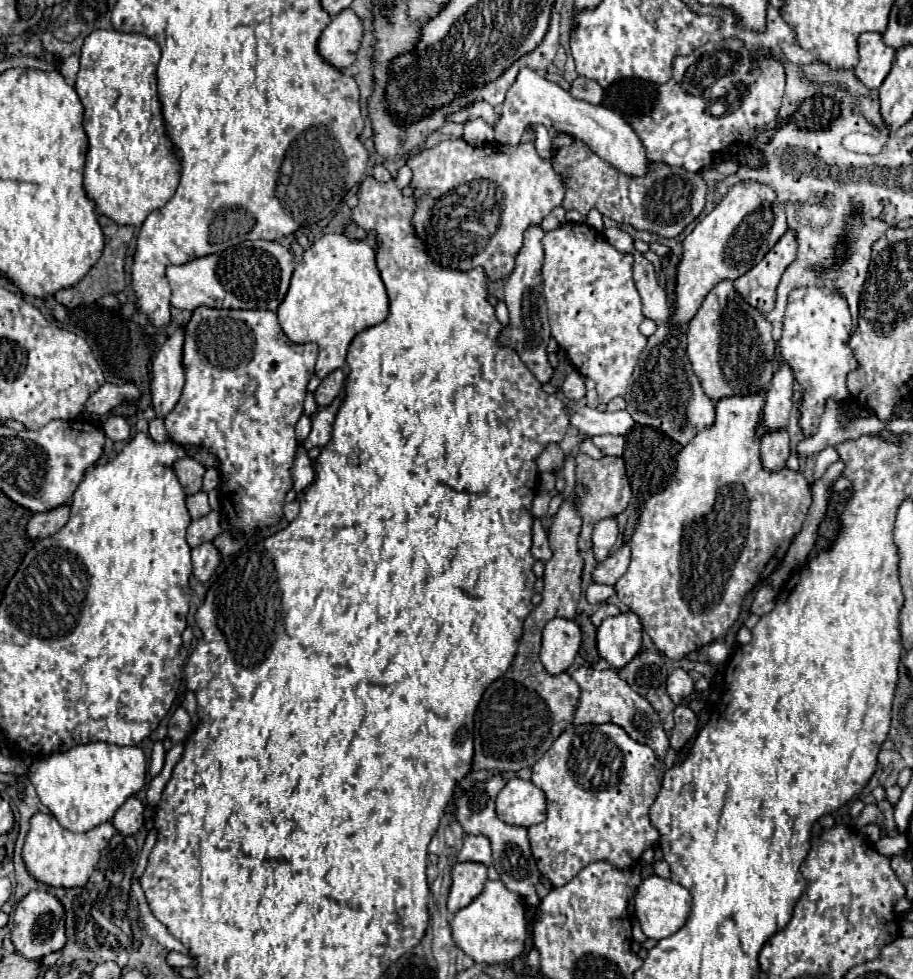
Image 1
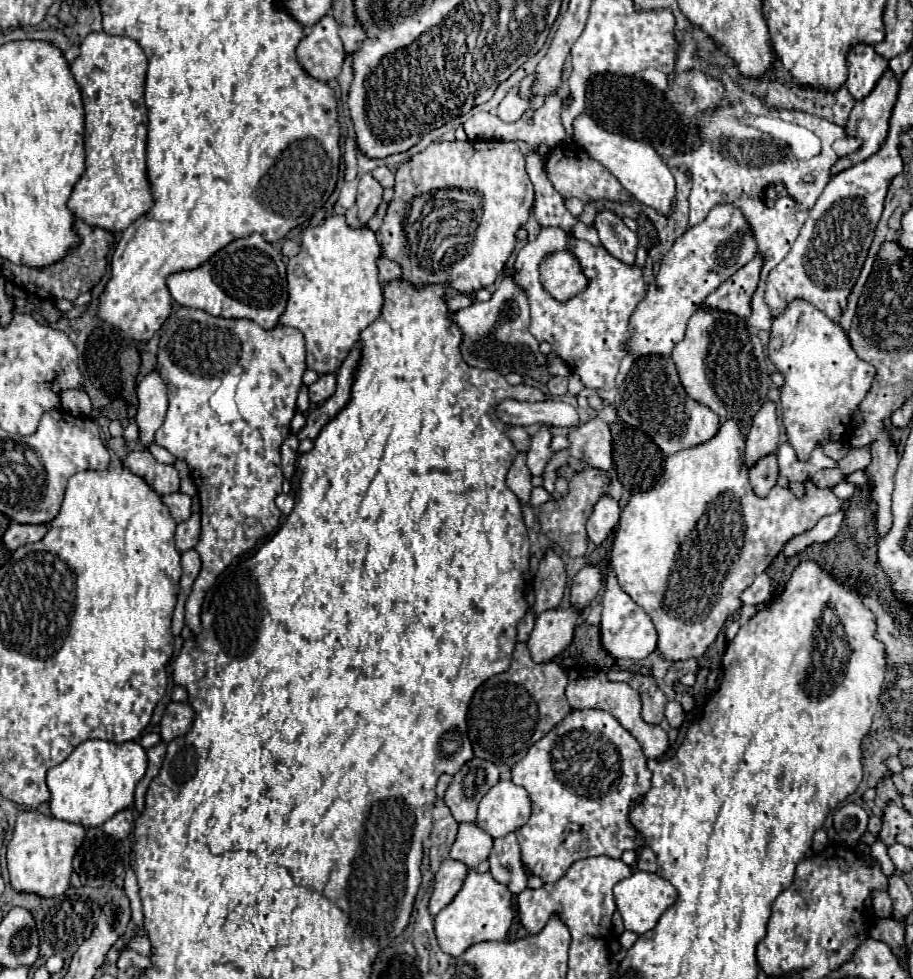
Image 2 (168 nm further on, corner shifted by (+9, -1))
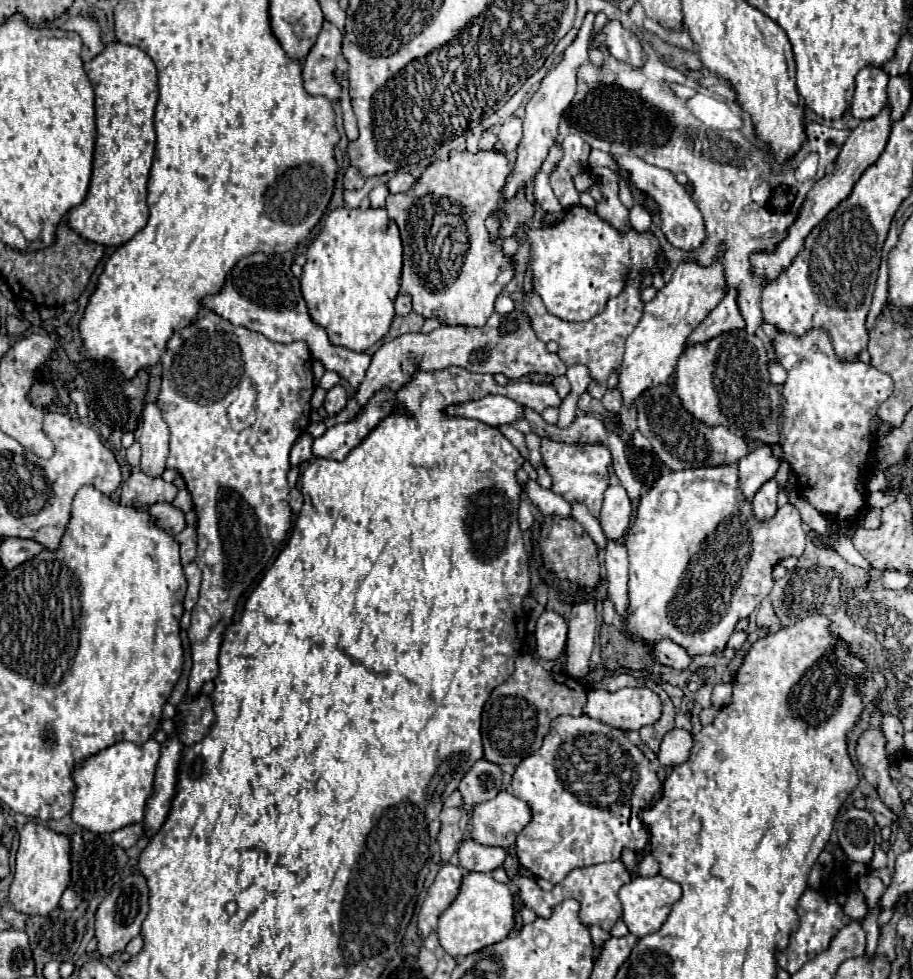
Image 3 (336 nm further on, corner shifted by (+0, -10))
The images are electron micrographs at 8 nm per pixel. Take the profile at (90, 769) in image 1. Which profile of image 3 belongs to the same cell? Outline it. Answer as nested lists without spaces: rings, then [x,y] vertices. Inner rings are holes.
[[[148,739],[142,745],[120,741],[104,751],[88,757],[74,771],[76,799],[72,809],[72,821],[94,833],[114,833],[124,825],[140,823],[148,797],[154,793],[154,773],[160,757],[160,743]]]

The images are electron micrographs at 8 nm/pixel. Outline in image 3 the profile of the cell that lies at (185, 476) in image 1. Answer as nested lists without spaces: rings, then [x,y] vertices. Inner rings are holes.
[[[132,469],[128,481],[120,487],[120,503],[134,507],[148,507],[152,503],[170,503],[178,489],[162,477],[148,477],[140,469]]]

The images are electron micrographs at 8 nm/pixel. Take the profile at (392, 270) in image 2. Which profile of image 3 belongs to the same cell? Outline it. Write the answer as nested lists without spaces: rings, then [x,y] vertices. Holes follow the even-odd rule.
[[[400,293],[400,295],[396,297],[396,315],[400,315],[400,317],[406,317],[410,311],[412,311],[410,297],[408,297],[408,295],[404,295],[404,293]]]

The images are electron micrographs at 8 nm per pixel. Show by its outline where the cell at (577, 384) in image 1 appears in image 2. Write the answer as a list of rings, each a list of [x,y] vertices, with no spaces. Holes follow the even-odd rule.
[[[555,376],[555,378],[551,378],[551,380],[547,382],[547,388],[549,388],[549,392],[551,392],[553,396],[563,396],[563,394],[567,394],[567,378]]]

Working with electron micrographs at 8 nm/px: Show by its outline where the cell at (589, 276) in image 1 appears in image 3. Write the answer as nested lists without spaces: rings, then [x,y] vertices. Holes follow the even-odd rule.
[[[630,273],[624,291],[618,297],[610,299],[606,309],[600,315],[584,323],[568,323],[568,321],[562,321],[550,315],[534,291],[526,297],[526,313],[530,315],[532,329],[536,331],[538,339],[542,339],[544,343],[556,341],[560,345],[558,355],[566,365],[574,365],[574,363],[586,365],[590,369],[592,379],[604,385],[608,375],[620,367],[622,353],[624,353],[624,341],[634,331],[634,327],[638,325],[642,317],[644,303],[640,301],[640,283],[642,283],[642,277],[638,273]]]

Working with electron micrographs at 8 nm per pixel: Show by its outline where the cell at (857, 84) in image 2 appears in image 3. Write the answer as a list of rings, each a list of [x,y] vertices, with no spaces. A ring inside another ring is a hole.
[[[866,67],[856,75],[856,89],[850,107],[854,119],[860,121],[872,119],[882,111],[882,107],[888,101],[888,93],[886,93],[888,79],[890,77],[876,67]]]

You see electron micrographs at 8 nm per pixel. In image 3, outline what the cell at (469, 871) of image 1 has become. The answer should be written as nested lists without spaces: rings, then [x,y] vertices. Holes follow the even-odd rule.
[[[444,863],[436,875],[436,881],[430,885],[428,895],[418,913],[420,939],[426,939],[436,929],[440,913],[456,899],[460,891],[460,883],[462,883],[460,867],[452,863]]]

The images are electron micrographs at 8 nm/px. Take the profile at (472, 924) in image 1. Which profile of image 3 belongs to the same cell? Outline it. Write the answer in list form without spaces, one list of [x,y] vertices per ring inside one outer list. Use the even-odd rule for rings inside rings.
[[[470,871],[462,879],[458,897],[440,915],[436,933],[444,951],[450,953],[454,959],[458,959],[482,947],[502,941],[504,937],[508,937],[512,925],[514,925],[514,903],[508,885],[494,881],[490,873]]]

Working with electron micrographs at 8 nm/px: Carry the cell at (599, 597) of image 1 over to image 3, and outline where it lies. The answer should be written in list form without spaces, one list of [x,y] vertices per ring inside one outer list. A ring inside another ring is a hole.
[[[544,611],[536,623],[536,653],[540,659],[558,659],[566,647],[568,625],[562,615]]]

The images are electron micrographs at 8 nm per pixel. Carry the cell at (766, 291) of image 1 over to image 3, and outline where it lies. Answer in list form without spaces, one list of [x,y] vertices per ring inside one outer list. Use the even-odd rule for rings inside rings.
[[[728,289],[724,299],[716,305],[716,309],[712,309],[708,313],[708,317],[690,333],[686,345],[710,341],[712,337],[718,337],[720,333],[744,329],[744,325],[746,323],[744,323],[742,315],[738,311],[738,305],[736,305],[736,289]]]

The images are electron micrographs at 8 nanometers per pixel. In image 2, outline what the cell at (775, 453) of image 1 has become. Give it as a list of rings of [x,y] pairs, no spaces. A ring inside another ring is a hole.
[[[767,454],[759,458],[751,468],[749,468],[749,480],[757,496],[767,496],[767,492],[775,486],[779,476],[779,466],[777,466],[777,454]]]

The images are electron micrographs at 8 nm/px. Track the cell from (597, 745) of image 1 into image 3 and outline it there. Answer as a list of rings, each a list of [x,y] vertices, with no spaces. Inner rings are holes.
[[[560,715],[552,719],[552,729],[544,737],[542,747],[524,757],[512,777],[512,793],[528,803],[532,811],[530,823],[518,833],[516,849],[522,867],[550,883],[560,883],[570,871],[620,859],[624,847],[640,853],[648,843],[648,827],[640,821],[640,813],[650,809],[662,783],[644,753],[626,739],[626,735],[588,715]]]

